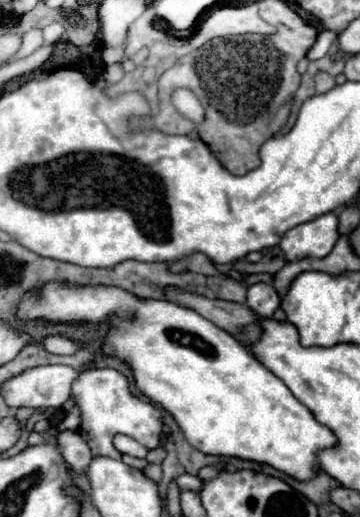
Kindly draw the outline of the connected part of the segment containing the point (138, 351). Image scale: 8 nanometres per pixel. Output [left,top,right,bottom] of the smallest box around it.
[16,283,336,481]

